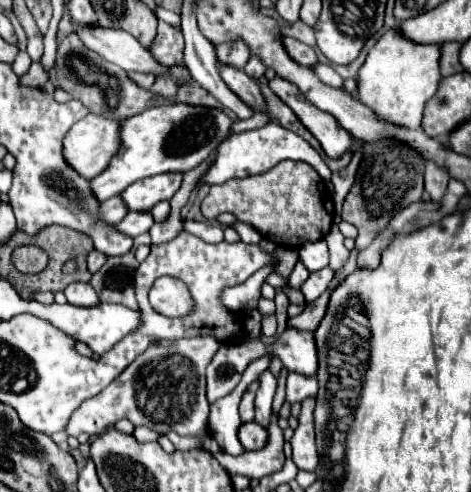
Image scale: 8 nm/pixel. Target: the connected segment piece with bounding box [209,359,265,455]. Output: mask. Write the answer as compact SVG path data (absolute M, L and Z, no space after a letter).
M261 359L253 361L247 369L245 369L245 377L241 379L241 383L225 397L217 399L215 403L211 403L211 413L209 413L209 433L211 437L219 443L221 451L229 453L229 455L241 455L245 453L245 447L241 445L237 431L241 427L241 419L239 419L239 401L243 391L249 387L249 383L253 383L259 375L261 375Z

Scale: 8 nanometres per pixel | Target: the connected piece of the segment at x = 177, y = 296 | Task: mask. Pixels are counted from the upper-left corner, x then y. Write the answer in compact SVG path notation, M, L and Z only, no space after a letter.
M159 277L150 289L148 297L153 309L167 317L185 317L195 307L187 285L175 277Z

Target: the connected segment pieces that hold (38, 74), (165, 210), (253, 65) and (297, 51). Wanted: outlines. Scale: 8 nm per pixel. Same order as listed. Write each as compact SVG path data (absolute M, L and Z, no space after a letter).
M33 63L25 75L19 77L27 87L43 87L49 81L49 75L43 71L41 63Z
M161 201L161 203L157 203L157 205L151 209L151 215L153 215L155 223L163 223L163 221L167 219L169 211L171 211L171 207L169 207L169 201Z
M251 57L249 59L249 63L245 65L245 69L243 69L249 77L253 77L253 79L259 79L263 73L265 73L265 67L261 67L261 61L257 61L257 57Z
M285 37L285 47L287 47L287 53L293 57L293 61L305 65L305 67L315 67L317 65L317 55L311 47L307 47L305 43L297 41L297 39L291 39L291 37Z

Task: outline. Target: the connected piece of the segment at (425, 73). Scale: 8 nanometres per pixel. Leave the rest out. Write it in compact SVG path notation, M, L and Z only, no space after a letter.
M393 27L377 41L377 45L369 51L363 67L359 69L357 97L363 105L369 105L377 117L393 121L395 125L409 125L409 129L419 129L425 103L435 95L441 81L439 59L441 45L415 43L407 39L397 27Z

